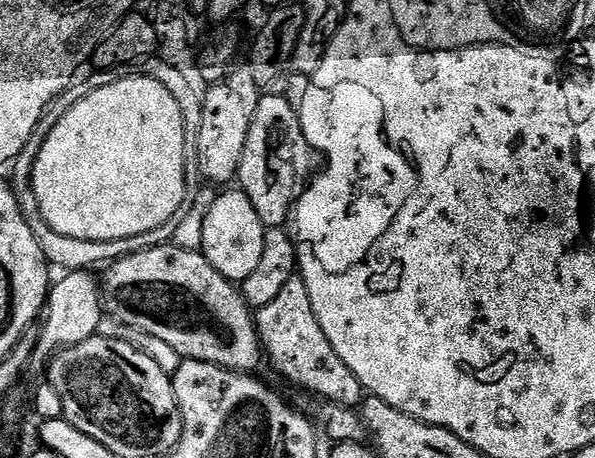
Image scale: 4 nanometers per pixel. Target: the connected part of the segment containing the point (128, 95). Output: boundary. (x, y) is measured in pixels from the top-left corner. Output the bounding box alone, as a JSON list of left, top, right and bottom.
[30,72,185,242]

